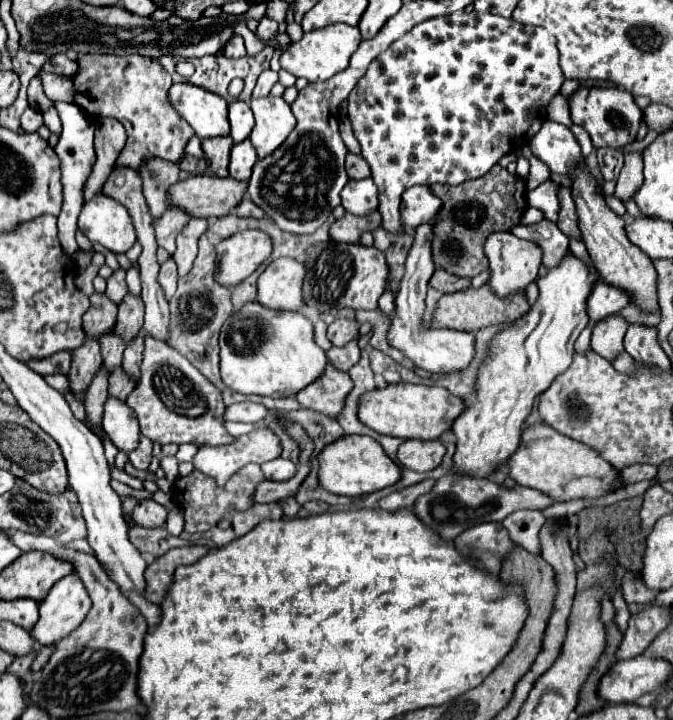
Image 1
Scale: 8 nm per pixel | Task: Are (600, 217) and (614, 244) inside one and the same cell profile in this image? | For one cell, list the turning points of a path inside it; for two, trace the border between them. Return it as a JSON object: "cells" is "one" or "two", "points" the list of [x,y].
{"cells":"one","points":[[604,233]]}

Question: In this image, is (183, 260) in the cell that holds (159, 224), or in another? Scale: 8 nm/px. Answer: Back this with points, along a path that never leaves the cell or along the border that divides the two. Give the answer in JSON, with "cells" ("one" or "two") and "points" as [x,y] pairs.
{"cells":"two","points":[[171,255],[173,254],[176,236],[182,231],[182,228],[184,228],[185,223],[188,223],[191,220],[191,217]]}

